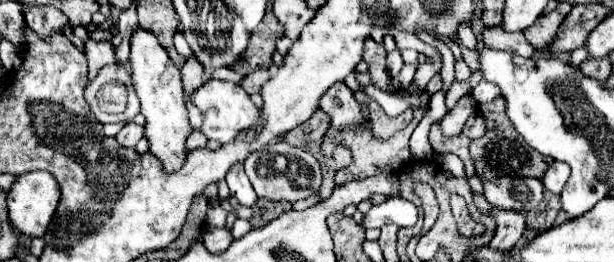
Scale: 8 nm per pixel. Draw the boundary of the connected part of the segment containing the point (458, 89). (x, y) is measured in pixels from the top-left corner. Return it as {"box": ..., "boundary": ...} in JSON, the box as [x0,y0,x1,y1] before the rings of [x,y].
{"box":[447,72,483,108],"boundary":[[[473,72],[473,74],[471,74],[471,78],[469,78],[469,80],[465,80],[465,82],[455,80],[455,82],[451,84],[449,92],[447,92],[447,108],[453,108],[453,106],[455,106],[455,102],[457,102],[459,98],[463,98],[463,96],[471,94],[471,90],[473,90],[481,80],[483,80],[481,72]]]}

